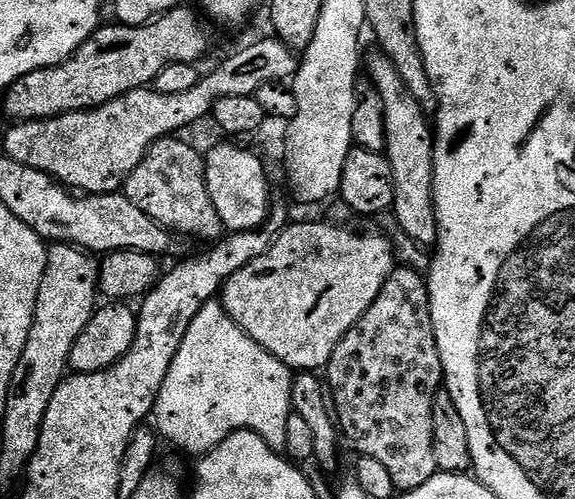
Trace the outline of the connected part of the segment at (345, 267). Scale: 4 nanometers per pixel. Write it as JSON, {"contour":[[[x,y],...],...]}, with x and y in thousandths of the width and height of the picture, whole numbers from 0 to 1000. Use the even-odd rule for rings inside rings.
{"contour":[[[520,445],[515,453],[506,449],[490,461],[480,473],[478,485],[468,497],[468,505],[459,505],[454,513],[447,513],[447,521],[438,521],[437,527],[426,529],[426,537],[419,537],[419,545],[405,545],[405,553],[395,557],[395,563],[388,567],[384,603],[397,633],[435,677],[447,681],[447,689],[454,689],[454,697],[461,697],[461,705],[482,713],[482,721],[489,721],[489,729],[496,729],[510,745],[555,745],[572,729],[572,721],[579,713],[586,689],[593,689],[600,665],[607,665],[607,657],[619,653],[628,641],[628,633],[635,633],[635,625],[649,609],[649,601],[656,601],[670,561],[689,537],[690,503],[678,475],[671,477],[666,469],[630,469],[624,461],[602,461],[597,453],[574,453],[569,445]]]}

